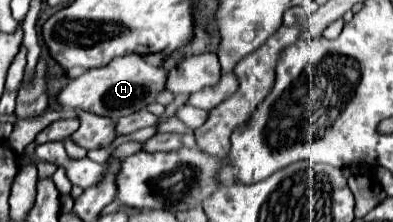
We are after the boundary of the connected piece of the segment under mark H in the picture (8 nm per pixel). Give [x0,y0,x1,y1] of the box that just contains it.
[58,55,166,121]

